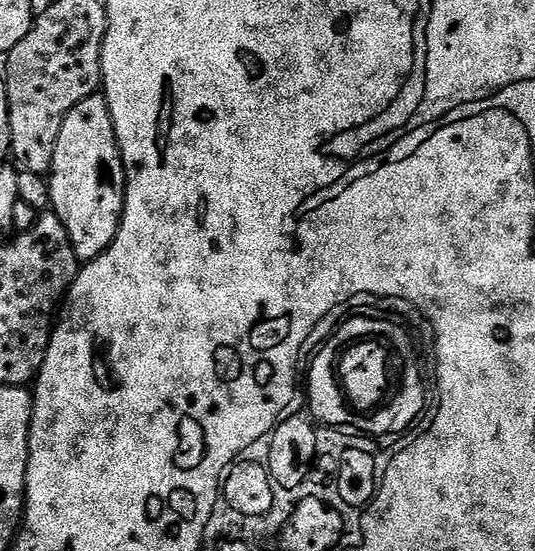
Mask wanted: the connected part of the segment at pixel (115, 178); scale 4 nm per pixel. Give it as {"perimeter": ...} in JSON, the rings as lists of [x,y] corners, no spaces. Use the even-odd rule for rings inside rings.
{"perimeter":[[[96,94],[77,102],[61,122],[57,150],[49,173],[50,211],[61,220],[71,239],[76,258],[81,262],[95,260],[113,242],[123,220],[127,179],[123,156],[115,137],[113,118],[107,109],[107,97]]]}

